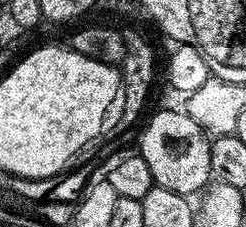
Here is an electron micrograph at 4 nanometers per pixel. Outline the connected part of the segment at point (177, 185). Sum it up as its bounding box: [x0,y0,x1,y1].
[139,109,211,195]

